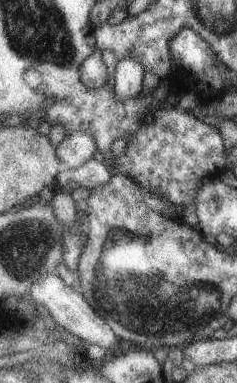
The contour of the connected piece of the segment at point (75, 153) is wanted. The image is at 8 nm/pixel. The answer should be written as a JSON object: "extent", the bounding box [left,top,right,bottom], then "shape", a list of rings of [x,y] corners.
{"extent":[56,131,98,172],"shape":[[[81,131],[66,136],[56,148],[59,156],[60,172],[81,167],[98,150],[93,135],[81,133]]]}

